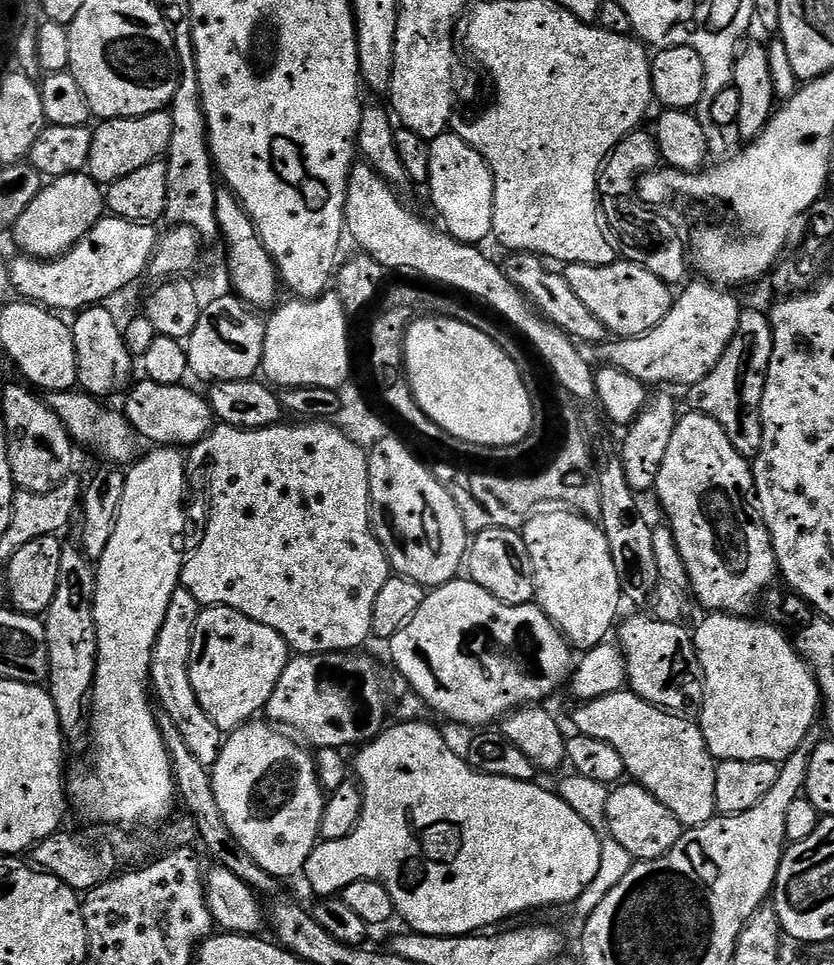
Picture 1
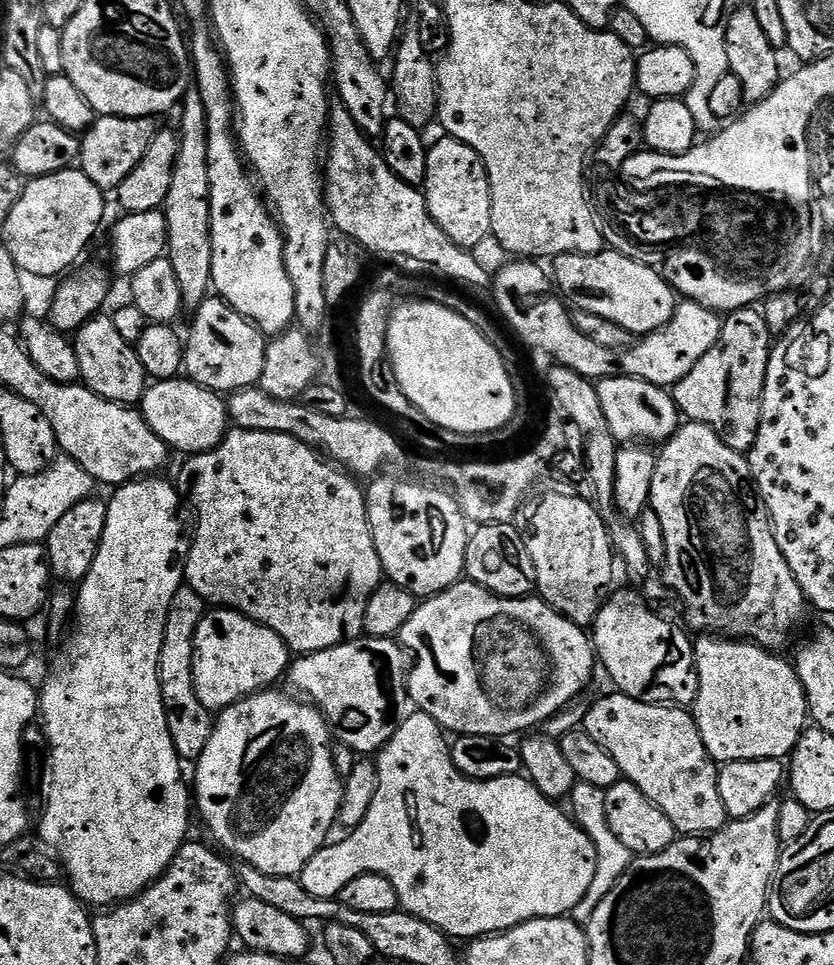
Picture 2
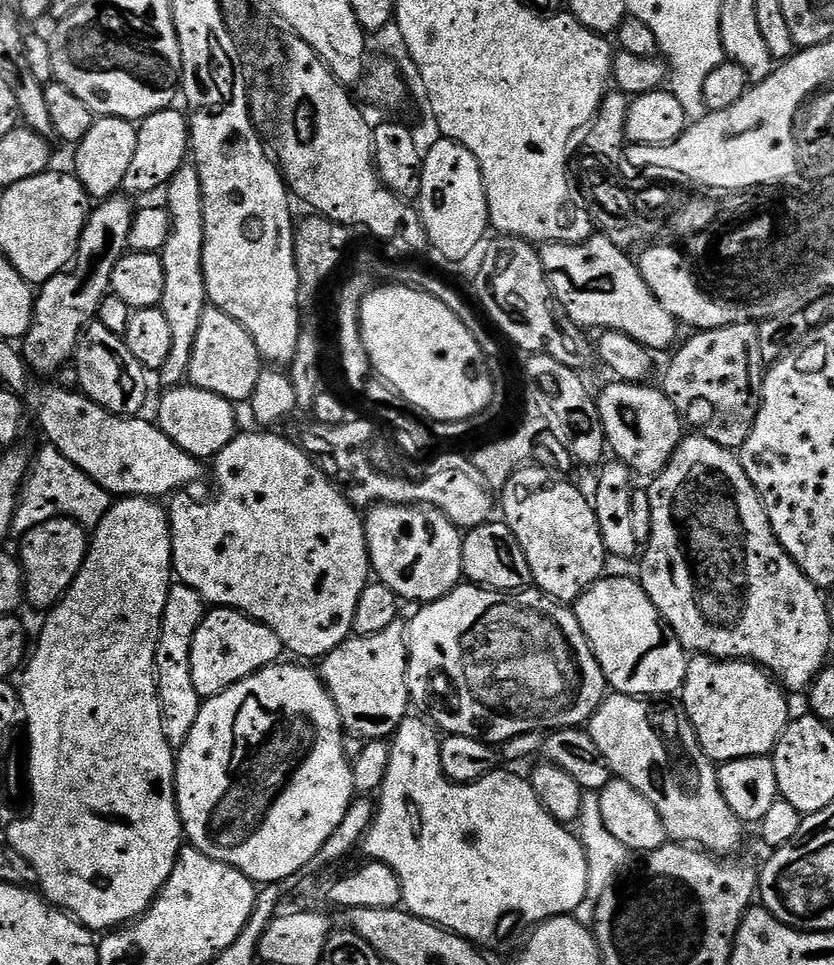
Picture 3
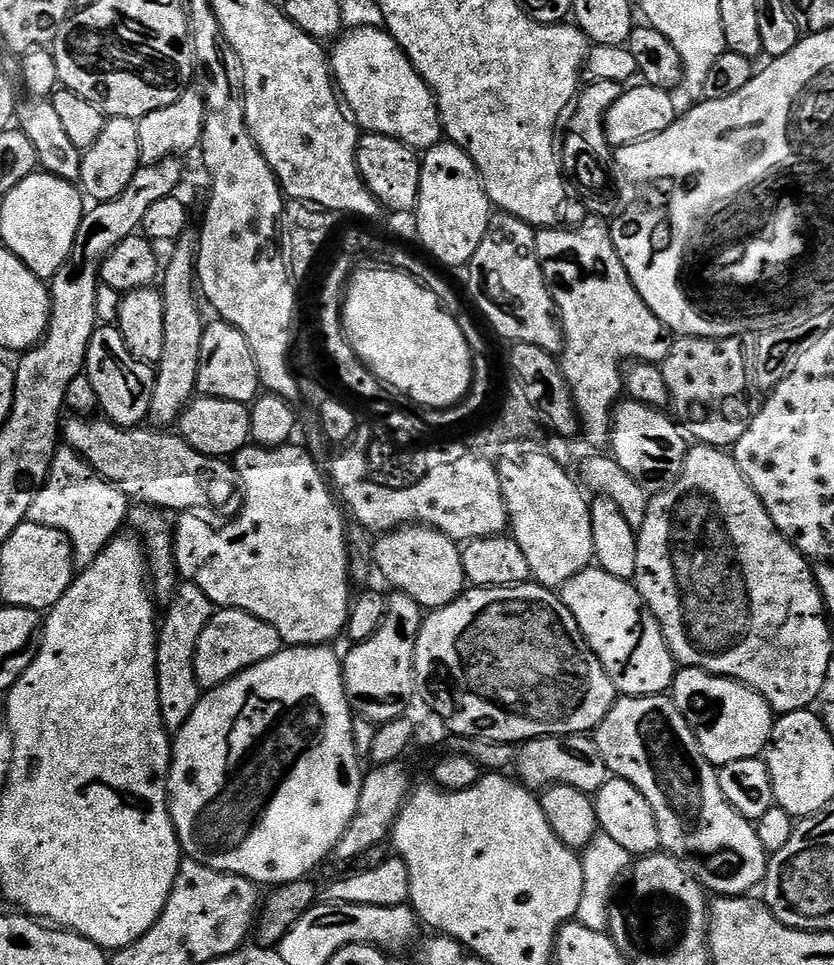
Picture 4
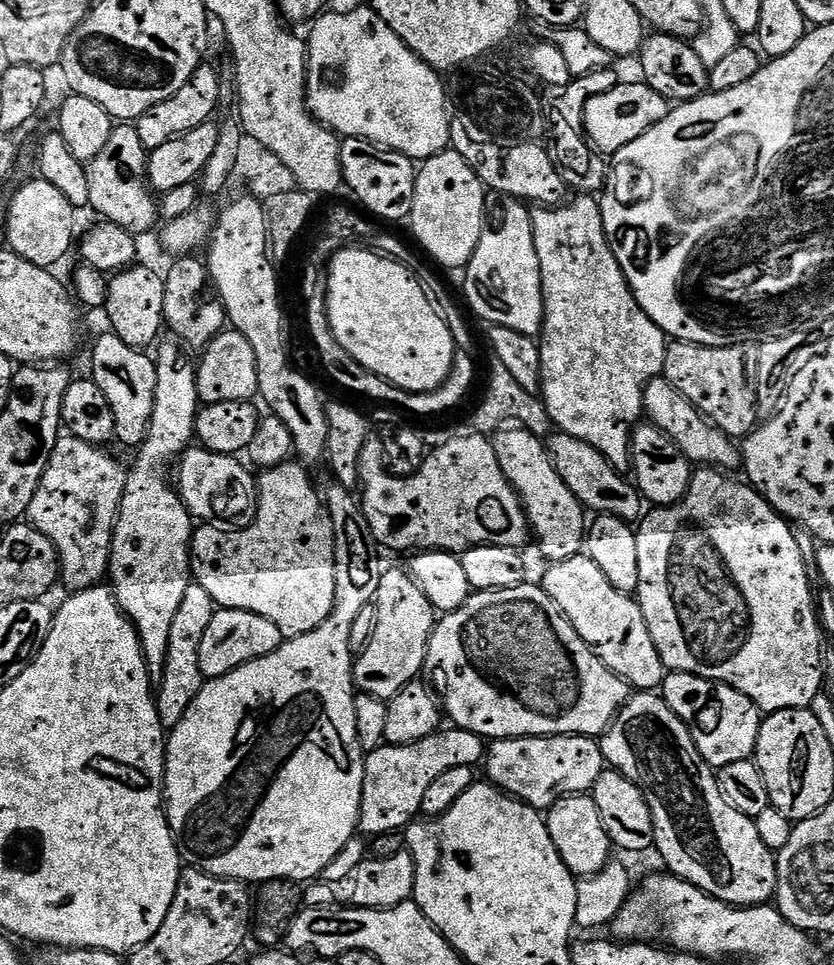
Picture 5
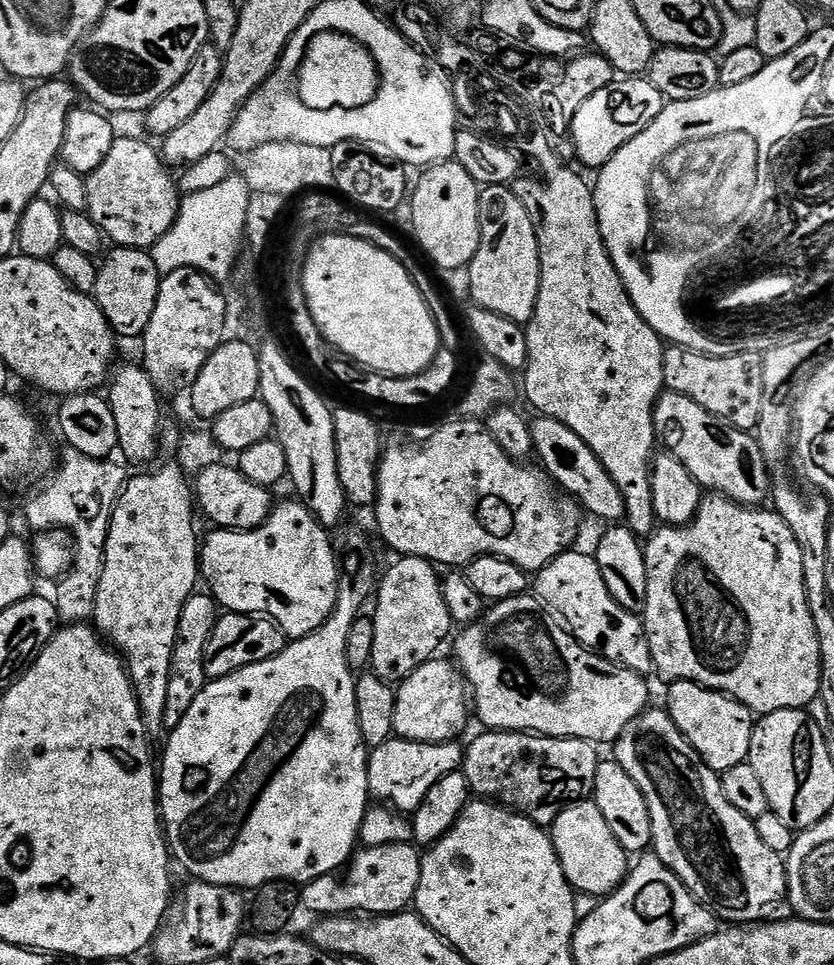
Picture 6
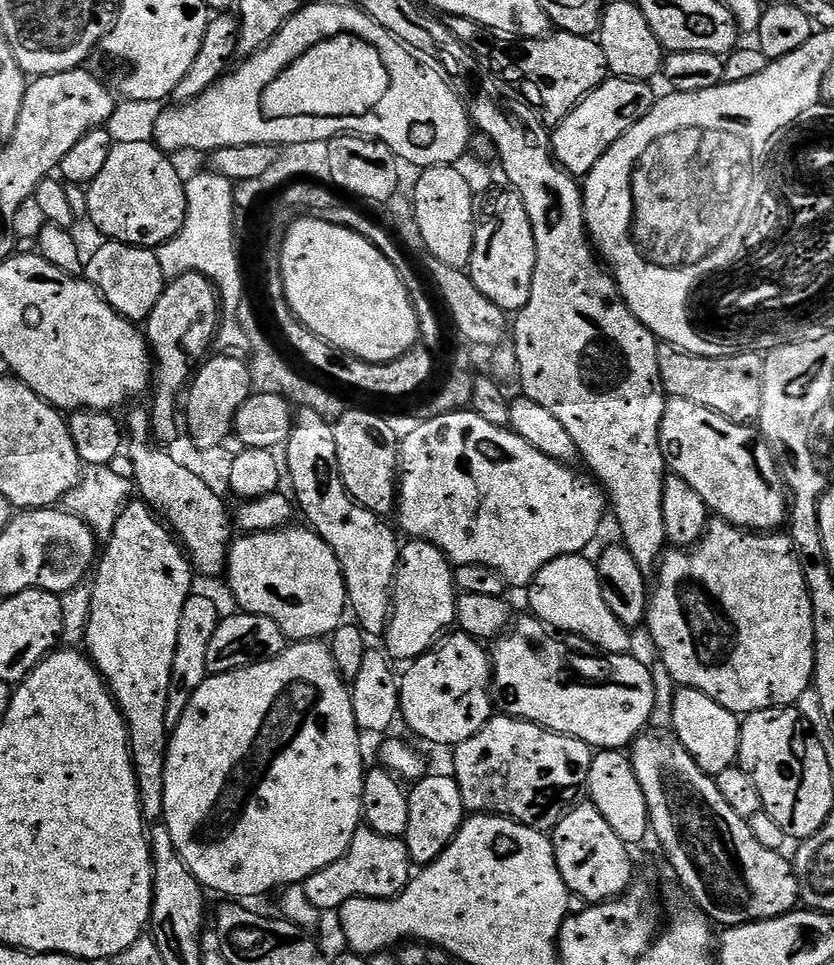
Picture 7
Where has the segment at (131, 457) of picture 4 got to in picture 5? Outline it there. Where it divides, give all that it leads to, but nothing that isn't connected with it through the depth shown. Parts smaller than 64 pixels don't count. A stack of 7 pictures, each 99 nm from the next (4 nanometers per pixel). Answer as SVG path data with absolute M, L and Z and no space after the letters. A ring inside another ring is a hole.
M203 446L189 448L175 465L174 487L188 507L188 513L205 525L239 530L254 522L258 510L258 480L253 469L235 455L212 452Z

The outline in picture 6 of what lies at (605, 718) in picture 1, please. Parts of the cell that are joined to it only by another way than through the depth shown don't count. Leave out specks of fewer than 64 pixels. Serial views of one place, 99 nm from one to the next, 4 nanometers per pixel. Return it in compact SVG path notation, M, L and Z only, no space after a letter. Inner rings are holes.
M652 711L641 712L637 720L631 720L626 726L626 730L622 730L620 737L614 741L614 748L616 748L614 759L616 763L622 766L622 770L626 770L626 774L630 774L630 778L634 778L634 782L638 782L638 790L642 790L642 794L646 798L646 806L650 810L650 822L652 823L652 848L656 857L696 895L696 899L700 903L705 904L721 921L731 922L736 926L767 921L775 913L772 911L779 904L783 905L785 903L788 894L788 870L785 857L774 854L774 850L768 849L762 842L762 838L758 838L758 830L754 821L746 814L742 814L742 810L734 810L734 806L730 806L730 802L726 802L726 798L722 794L720 776L717 772L705 766L703 758L692 749L691 742L678 730L678 726L673 722L667 711Z

